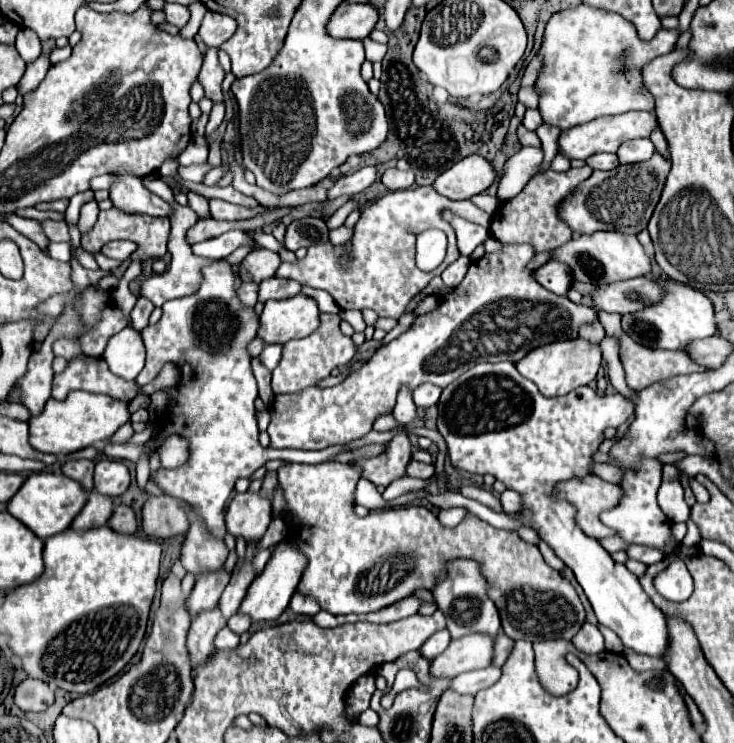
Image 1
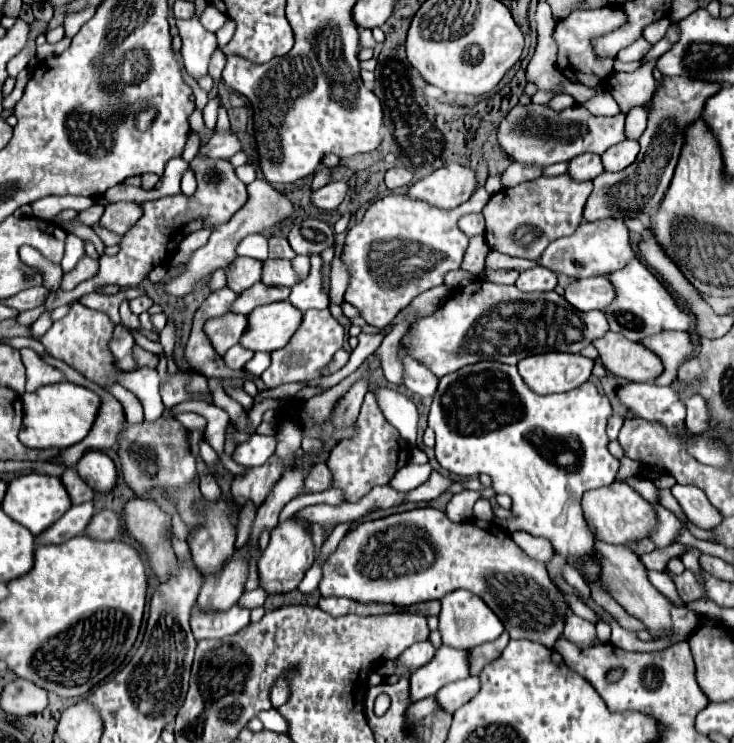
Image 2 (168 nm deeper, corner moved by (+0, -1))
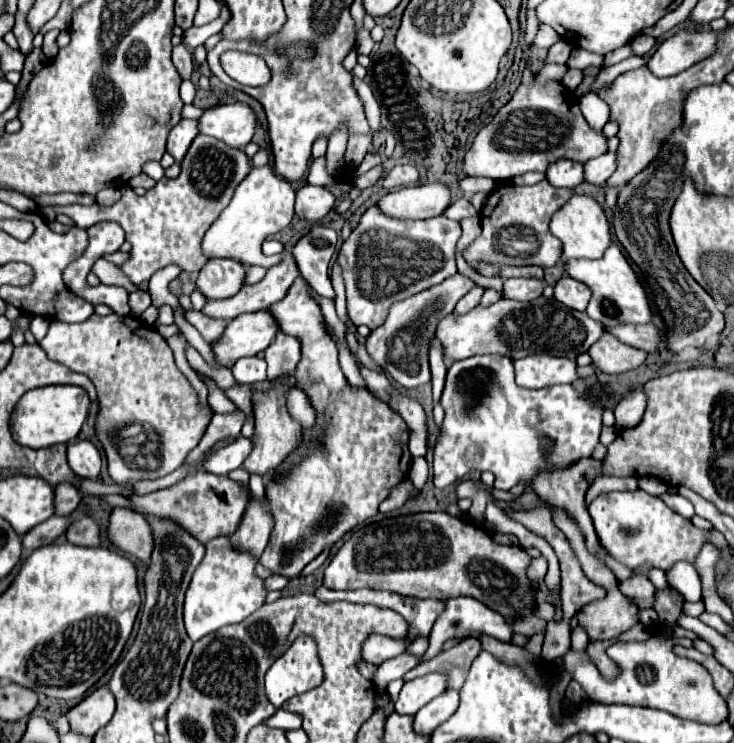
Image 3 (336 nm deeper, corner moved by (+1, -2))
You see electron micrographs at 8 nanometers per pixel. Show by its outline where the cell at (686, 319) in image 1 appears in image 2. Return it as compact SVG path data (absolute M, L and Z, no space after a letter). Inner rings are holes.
M631 259L623 269L609 273L607 279L615 287L615 299L603 311L611 325L611 331L623 333L631 341L641 341L643 337L655 335L665 329L675 331L693 329L693 315L685 311L685 307L677 305L671 293L657 281L657 277L639 259Z

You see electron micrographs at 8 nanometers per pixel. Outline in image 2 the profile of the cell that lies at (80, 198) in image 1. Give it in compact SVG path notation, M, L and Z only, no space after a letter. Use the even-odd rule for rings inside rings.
M77 217L71 221L71 229L69 233L78 236L84 241L91 241L95 245L95 249L98 252L98 254L102 256L104 255L105 245L97 236L97 234L93 232L94 230L91 227L87 227L86 225L83 225L83 223L77 221Z

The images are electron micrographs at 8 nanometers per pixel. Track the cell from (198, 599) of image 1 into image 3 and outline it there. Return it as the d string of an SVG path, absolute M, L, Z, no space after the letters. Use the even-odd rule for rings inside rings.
M196 472L170 488L144 494L144 496L132 496L132 502L142 512L162 516L166 520L180 524L180 528L188 530L190 536L206 544L208 540L214 540L216 536L230 536L232 532L236 532L248 506L248 490L232 482L228 476Z

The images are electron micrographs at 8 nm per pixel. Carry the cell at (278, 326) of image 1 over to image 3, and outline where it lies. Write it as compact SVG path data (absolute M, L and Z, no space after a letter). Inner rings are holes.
M268 310L240 314L226 326L224 336L212 344L216 360L230 368L238 358L256 356L266 350L280 332L274 316Z

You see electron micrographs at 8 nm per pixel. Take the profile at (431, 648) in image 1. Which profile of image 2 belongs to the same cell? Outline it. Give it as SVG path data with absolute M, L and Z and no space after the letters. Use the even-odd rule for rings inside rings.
M423 641L423 643L415 643L413 647L409 647L407 651L403 651L399 657L397 657L397 665L399 667L407 667L411 671L419 669L421 665L429 663L435 655L435 649L429 641Z

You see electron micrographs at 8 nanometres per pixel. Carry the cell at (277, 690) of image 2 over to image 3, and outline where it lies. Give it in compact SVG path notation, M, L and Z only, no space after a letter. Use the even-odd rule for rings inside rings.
M302 636L266 672L266 696L276 708L280 708L292 696L308 692L320 682L322 666L316 642Z

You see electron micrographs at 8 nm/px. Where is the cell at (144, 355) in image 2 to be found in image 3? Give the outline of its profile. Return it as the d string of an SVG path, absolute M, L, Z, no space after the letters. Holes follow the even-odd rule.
M92 314L88 320L80 324L68 324L60 320L50 322L48 334L38 342L42 350L48 354L48 358L68 366L74 372L86 374L98 392L100 400L100 414L96 418L96 434L98 440L104 446L106 458L108 458L108 472L116 484L128 484L128 482L138 482L138 480L156 480L160 474L170 474L176 468L180 468L186 460L186 456L198 446L208 422L210 414L198 406L198 396L186 376L176 368L174 356L166 340L148 324L144 324L140 318L130 318L130 316L98 316ZM130 424L150 424L154 434L158 436L156 442L152 444L140 444L140 470L138 468L128 468L124 458L118 454L114 448L112 436L120 432L120 428L130 426Z

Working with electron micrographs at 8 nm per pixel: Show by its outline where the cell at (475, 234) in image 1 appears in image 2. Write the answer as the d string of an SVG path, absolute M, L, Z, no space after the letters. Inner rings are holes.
M469 213L469 215L463 215L459 219L459 227L461 231L467 235L467 237L473 237L473 235L479 235L485 231L485 221L483 221L483 213Z

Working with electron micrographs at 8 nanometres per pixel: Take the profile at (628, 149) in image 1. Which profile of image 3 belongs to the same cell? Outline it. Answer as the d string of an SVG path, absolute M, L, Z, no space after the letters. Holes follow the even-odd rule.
M606 152L602 156L596 156L584 164L584 180L596 186L602 186L616 170L618 166L618 154Z

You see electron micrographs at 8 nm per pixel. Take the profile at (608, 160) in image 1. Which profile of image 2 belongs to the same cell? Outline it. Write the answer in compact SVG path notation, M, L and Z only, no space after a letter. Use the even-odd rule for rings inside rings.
M589 153L577 155L567 167L567 175L575 181L591 181L601 173L603 173L601 157L599 155L589 155Z

